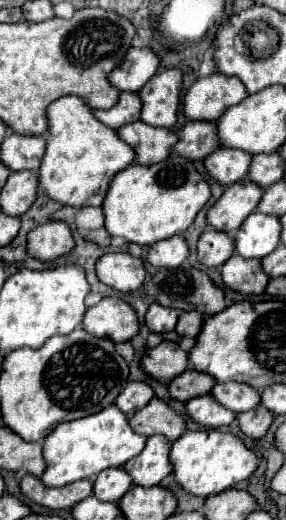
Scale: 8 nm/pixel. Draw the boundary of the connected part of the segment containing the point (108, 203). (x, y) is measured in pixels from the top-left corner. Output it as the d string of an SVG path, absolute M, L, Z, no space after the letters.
M175 153L165 161L149 167L131 163L119 171L103 199L105 229L111 237L123 237L129 243L153 245L161 239L183 233L195 219L197 211L209 201L211 189L195 171L195 165Z

